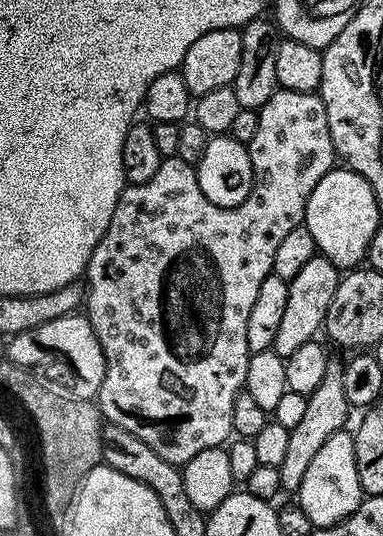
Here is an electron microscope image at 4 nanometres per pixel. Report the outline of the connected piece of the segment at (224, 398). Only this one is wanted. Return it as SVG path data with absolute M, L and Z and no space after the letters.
M277 89L271 96L271 100L267 100L267 104L263 104L261 109L257 111L259 116L259 132L255 132L255 140L248 143L249 155L251 156L251 164L253 165L253 187L247 196L247 200L243 200L243 204L239 204L235 208L219 208L215 204L211 204L211 200L207 200L207 196L203 196L203 188L199 188L199 180L194 166L187 164L183 159L163 158L159 164L159 170L155 176L151 177L147 183L126 185L121 191L119 200L115 204L115 212L111 216L111 224L107 224L107 232L99 240L99 244L95 244L95 252L91 252L91 260L85 265L83 275L84 285L87 287L85 301L83 303L84 313L87 315L91 328L94 329L95 336L98 337L99 344L102 345L103 356L105 357L105 375L103 376L102 386L98 390L95 399L97 408L101 412L102 419L110 426L118 426L127 432L131 432L131 436L139 436L139 440L143 440L143 444L148 444L149 447L155 448L155 452L159 452L159 456L163 456L163 460L167 460L171 465L178 468L184 467L185 463L189 462L195 456L199 456L199 452L203 452L207 448L215 448L216 446L224 447L230 441L231 435L234 433L233 428L233 405L238 394L242 393L247 380L247 364L249 363L249 345L247 344L247 316L251 316L251 308L255 304L255 295L259 293L259 284L263 284L263 280L273 273L273 257L275 256L275 248L279 248L283 236L287 236L287 232L291 232L291 228L302 225L305 221L305 201L311 196L311 192L315 188L315 184L319 184L319 180L323 180L323 176L327 176L329 171L335 166L335 151L333 141L331 140L331 128L327 124L327 112L325 105L321 99L320 93L317 92L291 92L290 90Z

